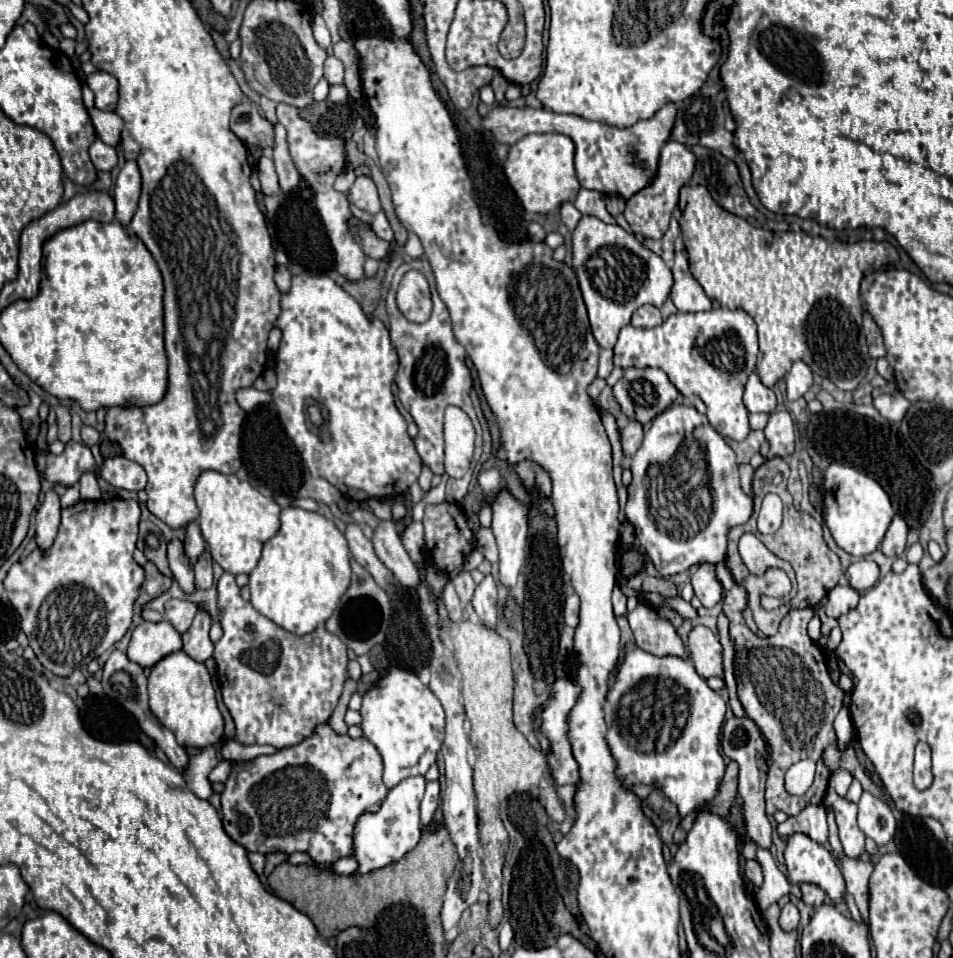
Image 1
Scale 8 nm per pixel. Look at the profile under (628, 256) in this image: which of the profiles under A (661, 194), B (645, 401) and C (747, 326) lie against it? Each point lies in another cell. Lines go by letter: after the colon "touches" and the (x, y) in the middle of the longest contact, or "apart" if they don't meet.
A: touches (635, 236)
B: apart
C: touches (617, 335)

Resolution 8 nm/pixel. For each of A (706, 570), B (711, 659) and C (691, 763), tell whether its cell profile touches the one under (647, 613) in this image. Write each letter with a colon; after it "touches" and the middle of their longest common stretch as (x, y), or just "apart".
A: apart
B: touches (688, 649)
C: touches (661, 656)

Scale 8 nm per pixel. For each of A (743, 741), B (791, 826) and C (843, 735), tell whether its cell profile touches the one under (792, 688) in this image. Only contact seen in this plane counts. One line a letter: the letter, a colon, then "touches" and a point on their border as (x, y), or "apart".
A: touches (759, 729)
B: touches (804, 808)
C: touches (833, 722)

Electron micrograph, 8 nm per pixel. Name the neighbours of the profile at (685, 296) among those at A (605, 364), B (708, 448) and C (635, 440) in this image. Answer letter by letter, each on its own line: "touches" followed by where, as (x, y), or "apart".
A: apart
B: apart
C: apart

